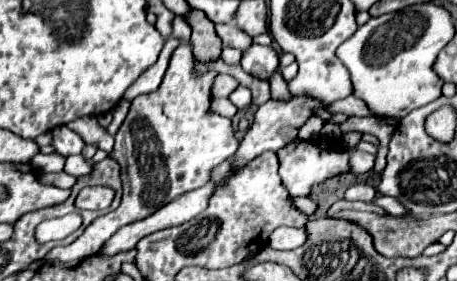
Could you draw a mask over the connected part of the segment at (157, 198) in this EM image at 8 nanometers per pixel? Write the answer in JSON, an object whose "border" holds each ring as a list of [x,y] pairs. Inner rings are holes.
{"border":[[[189,42],[181,44],[173,52],[161,86],[155,92],[137,96],[131,102],[129,114],[115,134],[115,148],[109,158],[113,158],[121,166],[123,200],[119,208],[95,218],[69,246],[55,246],[43,258],[43,264],[85,260],[97,254],[103,242],[109,240],[121,226],[143,220],[151,212],[177,200],[185,192],[207,184],[211,168],[237,152],[239,140],[235,138],[231,120],[209,114],[213,78],[213,72],[201,78],[193,76],[193,52]]]}

